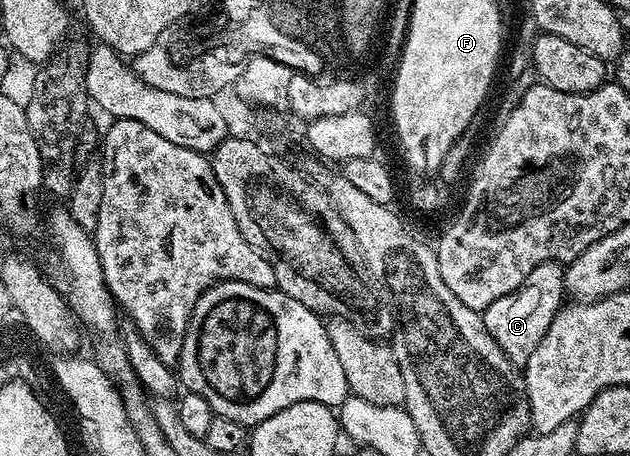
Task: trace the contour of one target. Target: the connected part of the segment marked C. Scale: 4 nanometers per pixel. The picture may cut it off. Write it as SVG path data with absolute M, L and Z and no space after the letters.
M563 262L540 263L536 271L532 271L532 275L524 279L519 289L504 295L504 299L496 299L496 303L481 310L482 322L484 327L488 327L488 335L496 339L496 343L502 348L504 355L508 355L510 362L525 367L532 351L536 351L540 339L544 339L552 319L556 319L566 296L566 271Z

